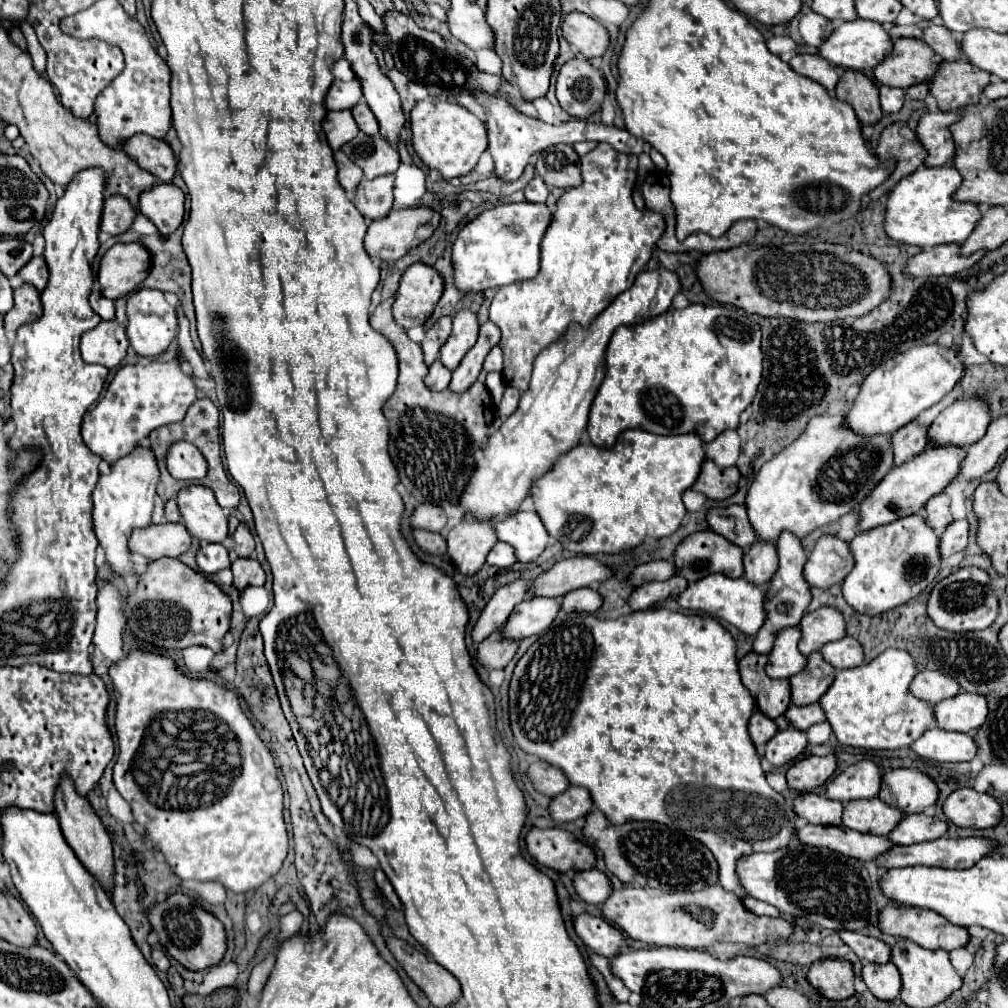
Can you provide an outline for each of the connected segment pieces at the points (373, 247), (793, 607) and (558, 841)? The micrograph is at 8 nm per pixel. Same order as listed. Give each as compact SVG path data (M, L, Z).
M413 207L413 209L391 209L385 217L371 221L369 229L367 229L367 237L365 237L365 251L369 253L369 257L379 255L379 259L391 263L397 261L399 257L403 257L405 253L409 253L413 247L421 245L423 241L427 241L433 231L439 225L439 213L427 207Z
M783 531L777 541L777 551L779 551L779 569L777 569L775 577L771 579L771 585L769 585L767 597L765 597L765 609L771 611L771 615L767 617L763 629L755 637L753 649L757 653L771 653L777 633L785 627L799 625L799 621L803 619L803 615L811 603L811 587L807 585L807 581L803 577L803 567L807 563L807 555L805 555L805 547L803 547L801 539L791 531Z
M531 829L527 851L543 865L557 871L585 871L595 867L595 853L565 829Z

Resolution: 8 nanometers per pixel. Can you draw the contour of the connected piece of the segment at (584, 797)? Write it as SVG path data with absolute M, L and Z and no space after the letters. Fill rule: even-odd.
M585 787L567 789L567 793L561 793L551 801L551 815L557 823L569 823L587 817L587 813L593 809L591 793Z

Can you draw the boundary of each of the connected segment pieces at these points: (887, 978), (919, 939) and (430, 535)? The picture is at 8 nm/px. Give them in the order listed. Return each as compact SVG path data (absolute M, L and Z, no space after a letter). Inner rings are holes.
M867 963L863 967L863 981L867 989L883 1001L895 999L901 989L901 977L893 963Z
M887 903L887 907L879 915L879 925L881 925L883 933L889 933L893 937L909 939L909 941L917 943L923 949L953 951L953 949L965 947L969 943L969 933L967 933L965 927L957 927L957 925L949 923L947 919L943 919L939 913L927 911L927 909L919 909L919 907L907 907L907 905Z
M415 529L415 541L417 545L431 553L431 555L445 555L447 553L447 541L439 535L439 533L433 533L433 531L427 531L427 529Z

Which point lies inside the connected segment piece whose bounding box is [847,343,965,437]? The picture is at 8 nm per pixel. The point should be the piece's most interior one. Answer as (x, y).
(896, 392)

